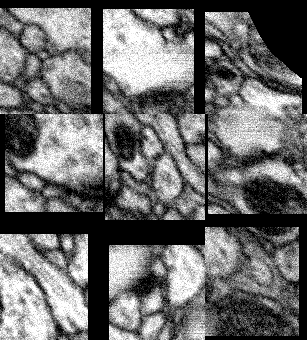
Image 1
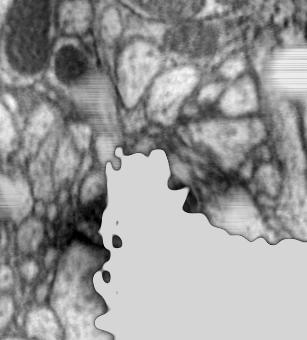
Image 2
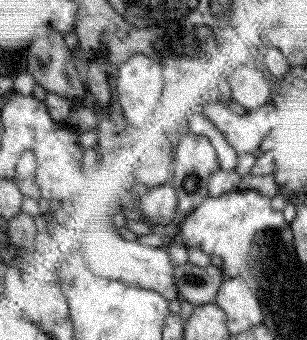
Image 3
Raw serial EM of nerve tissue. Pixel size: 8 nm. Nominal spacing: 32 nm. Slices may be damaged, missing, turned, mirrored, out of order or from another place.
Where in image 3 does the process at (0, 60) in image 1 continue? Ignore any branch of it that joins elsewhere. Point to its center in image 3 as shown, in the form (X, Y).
(204, 334)

